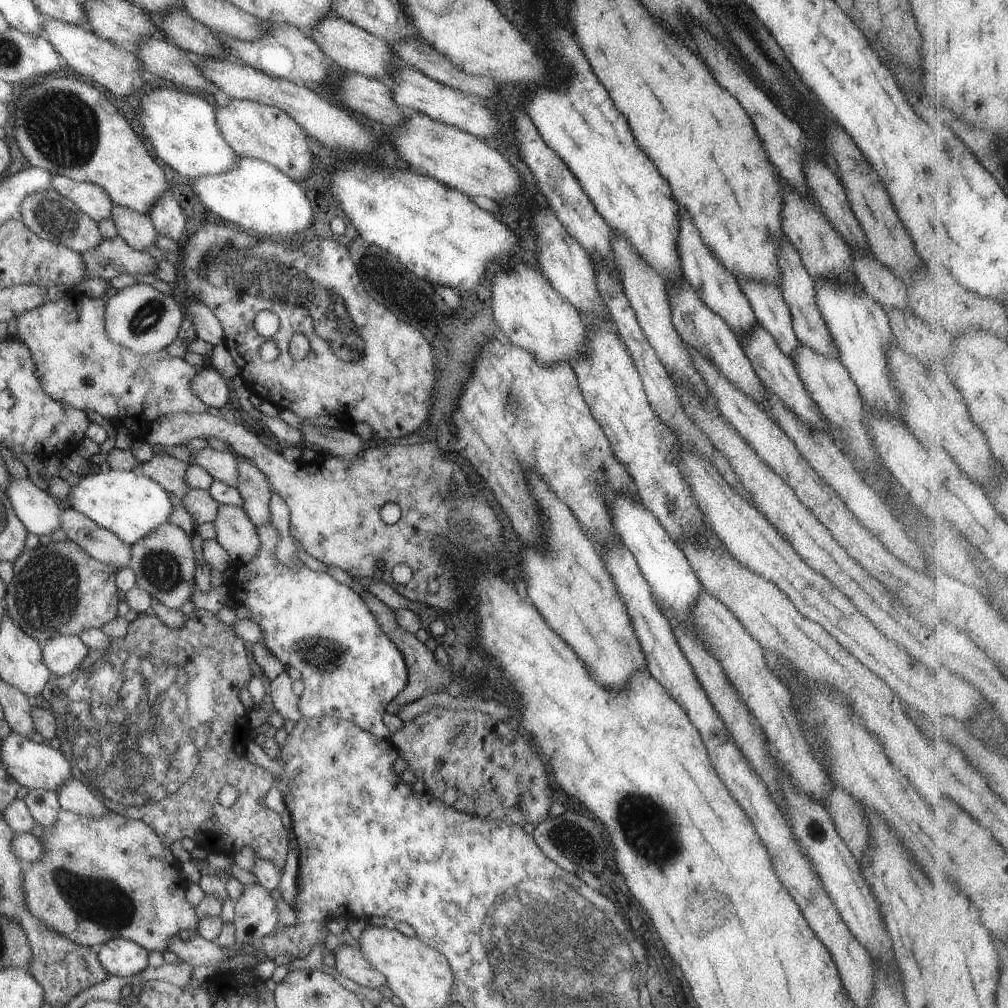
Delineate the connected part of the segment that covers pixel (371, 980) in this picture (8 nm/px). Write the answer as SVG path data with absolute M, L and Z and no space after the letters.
M343 944L337 946L332 952L336 971L347 976L355 984L375 989L386 984L386 978L368 964L357 947Z

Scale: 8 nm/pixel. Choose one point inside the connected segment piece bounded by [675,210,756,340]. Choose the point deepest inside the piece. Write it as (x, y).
(716, 288)

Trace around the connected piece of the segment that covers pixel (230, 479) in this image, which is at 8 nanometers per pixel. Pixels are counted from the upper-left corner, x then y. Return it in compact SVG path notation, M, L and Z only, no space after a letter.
M211 447L190 452L191 463L204 468L213 481L221 481L223 484L237 486L236 458L231 452L218 453Z

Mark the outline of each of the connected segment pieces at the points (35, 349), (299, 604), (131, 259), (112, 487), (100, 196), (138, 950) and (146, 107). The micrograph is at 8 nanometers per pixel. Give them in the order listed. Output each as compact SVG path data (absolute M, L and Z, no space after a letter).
M68 290L64 298L37 305L15 317L15 332L18 339L30 349L43 390L53 400L67 403L82 411L93 410L116 428L127 428L129 436L135 440L143 440L151 421L160 416L173 413L205 413L207 407L189 388L190 380L197 372L202 371L205 364L200 368L189 365L183 358L171 356L165 349L141 354L111 342L104 329L105 303L101 297L89 298L74 290Z
M267 521L261 526L255 527L255 530L260 542L259 550L252 556L250 561L243 564L251 574L251 577L247 577L244 581L233 582L233 580L231 580L226 586L231 600L239 606L243 605L249 611L248 619L258 624L260 636L257 643L270 651L279 662L284 664L285 668L291 666L291 668L295 668L295 670L301 674L303 691L301 692L301 696L298 697L298 709L301 716L307 718L335 717L336 719L352 722L355 726L370 732L373 736L388 740L390 733L387 727L381 722L381 716L383 712L385 712L384 708L386 704L405 686L407 669L405 668L403 655L399 652L399 649L396 648L395 643L390 638L387 638L387 635L381 630L380 625L375 620L374 614L367 608L367 605L363 602L359 594L353 592L351 586L346 586L345 584L335 581L326 573L311 571L303 563L297 563L296 567L286 567L284 564L281 564L270 551L270 547L274 546L279 538L275 527Z
M119 236L101 239L94 249L79 254L84 264L84 274L88 278L109 281L118 274L154 274L154 258L146 251L135 250Z
M106 468L100 472L79 475L79 481L70 486L65 500L59 509L69 507L83 513L97 526L114 534L125 544L133 544L146 535L154 526L164 523L173 508L159 483L150 478L136 476L133 472Z
M61 175L50 178L50 188L70 200L83 214L95 222L109 217L113 206L103 187L86 182L75 182Z
M116 936L95 949L98 961L109 975L130 977L147 967L148 952L138 944Z
M161 83L139 96L139 122L151 143L155 156L188 180L228 171L237 155L223 140L217 128L214 107L207 98L195 92L178 91Z

